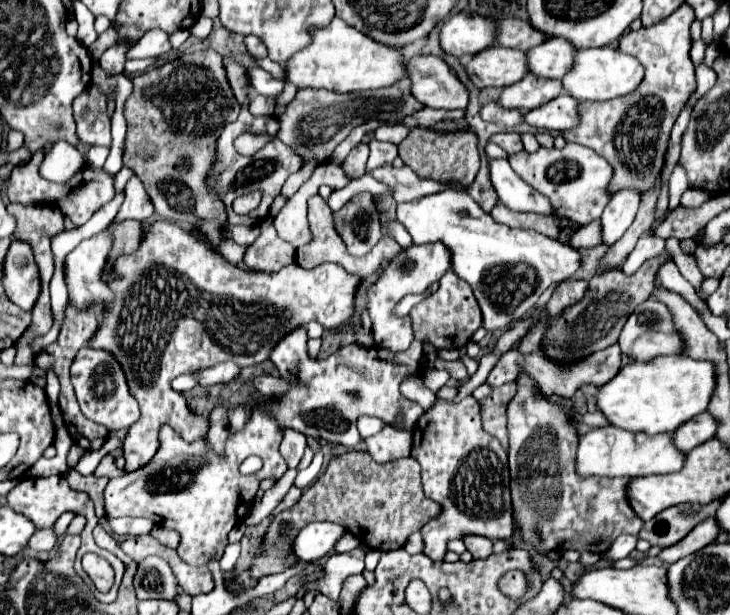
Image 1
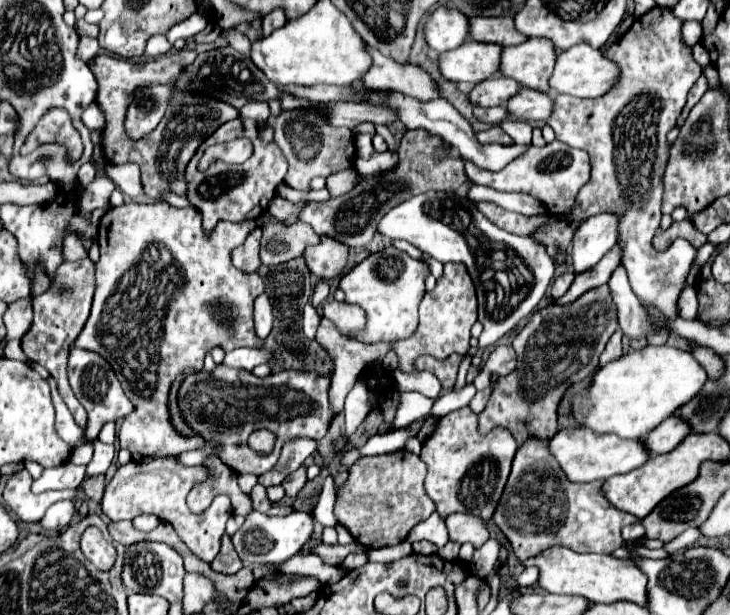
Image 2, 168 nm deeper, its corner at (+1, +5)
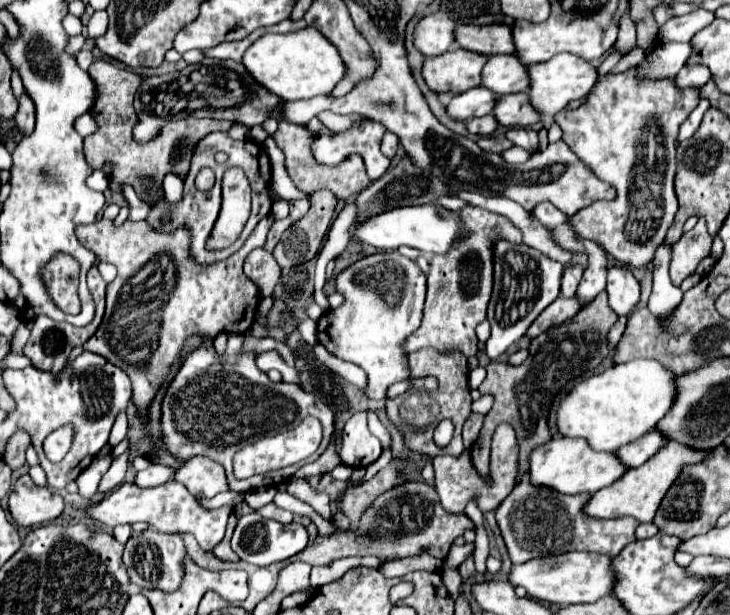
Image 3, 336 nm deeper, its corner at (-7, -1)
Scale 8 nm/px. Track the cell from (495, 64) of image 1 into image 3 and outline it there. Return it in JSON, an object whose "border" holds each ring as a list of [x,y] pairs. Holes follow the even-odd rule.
{"border":[[[454,49],[438,57],[426,57],[422,77],[436,93],[464,93],[472,87],[478,87],[482,63],[486,63],[482,55],[470,55],[470,51]]]}

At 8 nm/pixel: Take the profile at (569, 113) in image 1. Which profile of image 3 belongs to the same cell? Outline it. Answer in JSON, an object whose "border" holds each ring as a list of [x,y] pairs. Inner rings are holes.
{"border":[[[510,93],[500,95],[492,109],[494,119],[502,127],[528,127],[538,123],[538,113],[530,107],[526,93]]]}

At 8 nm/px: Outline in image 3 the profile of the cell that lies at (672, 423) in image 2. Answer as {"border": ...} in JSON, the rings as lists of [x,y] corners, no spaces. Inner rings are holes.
{"border":[[[650,431],[650,433],[642,435],[640,439],[628,443],[628,445],[622,445],[616,451],[616,455],[626,469],[632,469],[632,467],[646,463],[646,459],[650,459],[650,455],[654,455],[654,451],[658,451],[658,447],[662,447],[666,443],[668,441],[664,441],[658,431]]]}

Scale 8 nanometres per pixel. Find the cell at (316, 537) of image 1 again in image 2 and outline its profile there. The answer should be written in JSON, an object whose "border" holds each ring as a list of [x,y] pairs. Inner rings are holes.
{"border":[[[252,511],[244,525],[236,531],[232,537],[232,543],[244,563],[284,563],[296,553],[302,551],[304,543],[312,539],[314,533],[314,521],[312,515],[306,511],[294,511],[292,515],[286,517],[270,517],[258,511]]]}

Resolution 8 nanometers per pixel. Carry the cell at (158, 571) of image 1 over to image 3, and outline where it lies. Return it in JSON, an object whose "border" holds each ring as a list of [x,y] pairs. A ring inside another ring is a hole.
{"border":[[[146,529],[140,533],[132,533],[130,541],[126,541],[122,561],[128,569],[128,575],[134,585],[158,587],[162,591],[170,591],[174,587],[178,587],[178,583],[182,579],[182,555],[186,555],[186,549],[184,549],[180,535]]]}

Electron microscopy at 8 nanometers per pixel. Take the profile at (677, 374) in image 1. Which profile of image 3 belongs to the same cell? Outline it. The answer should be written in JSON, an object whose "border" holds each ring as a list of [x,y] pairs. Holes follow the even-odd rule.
{"border":[[[634,359],[628,363],[614,365],[602,373],[590,375],[584,381],[576,383],[572,391],[558,405],[556,425],[564,437],[580,437],[580,439],[586,439],[594,451],[614,453],[618,447],[652,431],[654,425],[670,409],[670,403],[674,403],[674,375],[670,375],[670,371],[666,371],[654,359]]]}

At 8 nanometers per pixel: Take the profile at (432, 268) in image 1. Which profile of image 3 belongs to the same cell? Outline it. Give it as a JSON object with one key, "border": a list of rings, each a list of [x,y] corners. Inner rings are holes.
{"border":[[[388,251],[352,263],[336,275],[334,287],[344,297],[344,303],[318,319],[316,337],[330,355],[350,361],[366,371],[366,397],[386,399],[388,385],[410,377],[408,357],[402,345],[420,327],[426,275],[408,257],[398,251]]]}

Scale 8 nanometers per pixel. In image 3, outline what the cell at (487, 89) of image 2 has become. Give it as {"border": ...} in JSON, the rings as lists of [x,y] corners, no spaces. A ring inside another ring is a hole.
{"border":[[[474,87],[466,93],[456,95],[446,105],[446,113],[454,121],[466,121],[472,117],[482,117],[482,115],[490,113],[490,107],[494,107],[494,99],[496,99],[496,95],[490,95],[490,91],[486,91],[484,87]]]}

